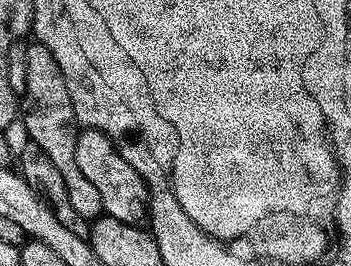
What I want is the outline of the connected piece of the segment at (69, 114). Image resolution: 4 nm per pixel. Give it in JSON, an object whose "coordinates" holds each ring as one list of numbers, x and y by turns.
{"coordinates":[[30,42,26,49,27,75,23,92,23,110,19,119,25,122,28,142,39,145,47,157,59,168,64,183,67,184,67,198,71,206,79,212,79,217,87,220,98,219,103,214,103,201,99,192,87,177,83,177,79,165,75,162,75,141,79,124,75,117,75,109,71,105,71,93,67,93,67,81,63,81,63,73,59,73,59,65,55,65,55,57,51,57,51,49,42,43]]}

